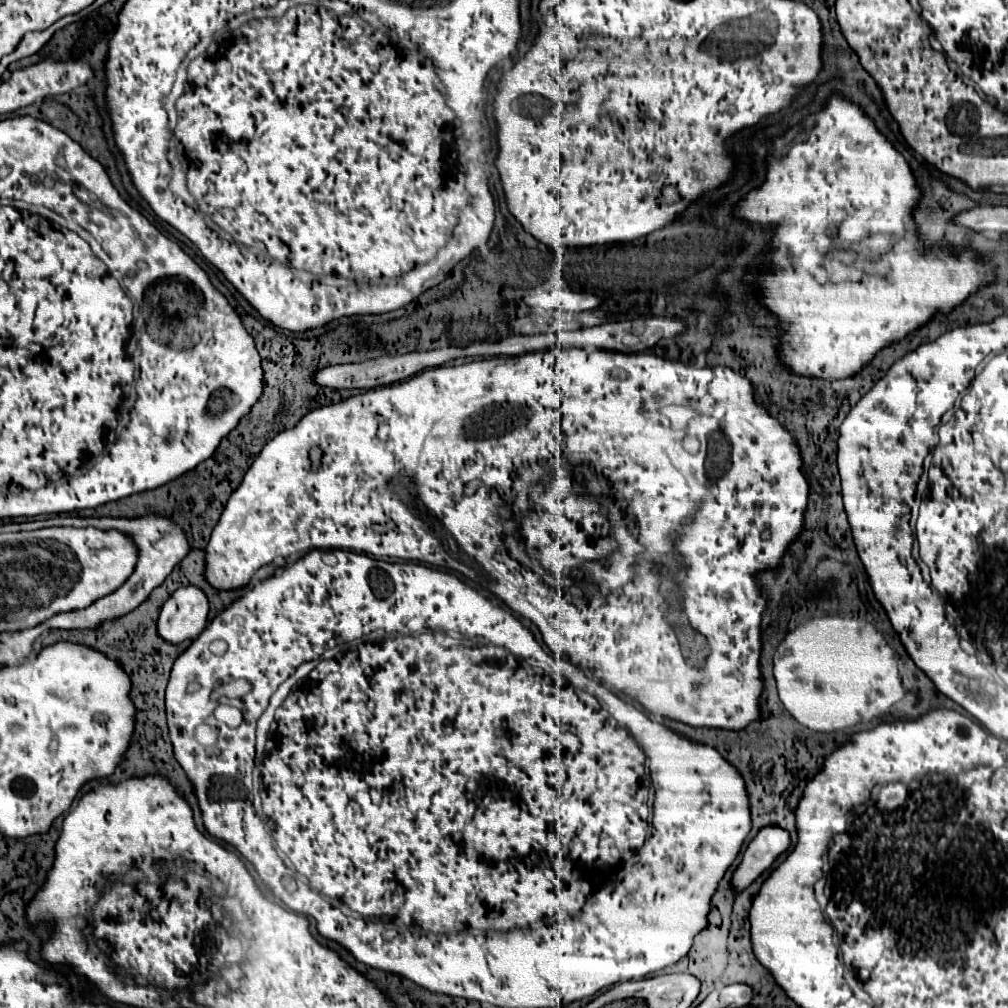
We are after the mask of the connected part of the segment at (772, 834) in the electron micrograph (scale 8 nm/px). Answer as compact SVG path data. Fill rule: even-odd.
M769 825L763 827L757 837L747 845L745 853L743 853L743 861L737 867L737 871L733 873L733 883L737 891L743 891L747 885L751 885L765 869L769 869L773 865L773 861L785 853L791 845L791 837L789 831L777 827L777 825Z

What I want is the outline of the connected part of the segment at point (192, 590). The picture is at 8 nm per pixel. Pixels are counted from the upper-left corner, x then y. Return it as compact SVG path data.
M179 587L163 605L159 635L171 643L195 639L207 625L209 601L199 587Z

